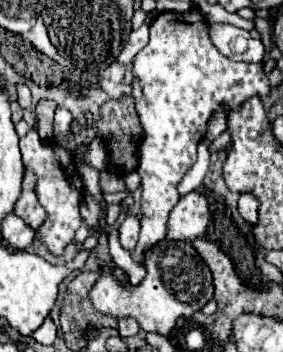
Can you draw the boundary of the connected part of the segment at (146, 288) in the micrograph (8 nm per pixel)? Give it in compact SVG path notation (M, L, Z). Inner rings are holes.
M95 226L91 228L93 234L99 234L99 242L95 246L95 252L97 252L97 266L101 270L97 282L93 284L91 292L89 292L89 300L91 304L111 316L111 318L135 318L139 322L139 326L145 330L145 332L157 332L157 334L163 334L163 336L169 336L169 332L179 324L179 320L185 320L189 318L193 312L201 310L211 298L213 298L213 278L211 278L211 270L209 266L205 264L205 260L197 254L197 250L187 242L187 240L175 240L175 242L169 242L169 244L163 244L163 246L157 246L155 250L153 248L147 248L145 252L145 260L143 260L143 268L145 268L145 278L139 286L127 282L123 284L123 280L119 280L117 276L113 276L113 260L111 260L111 254L109 254L109 242L107 242L107 232L101 228L101 226Z

